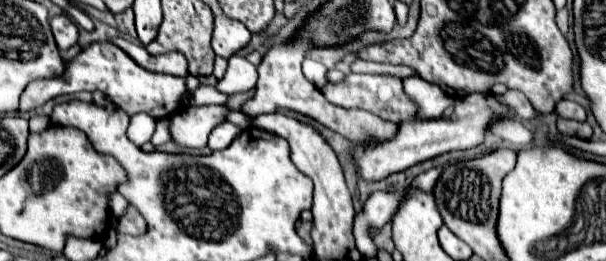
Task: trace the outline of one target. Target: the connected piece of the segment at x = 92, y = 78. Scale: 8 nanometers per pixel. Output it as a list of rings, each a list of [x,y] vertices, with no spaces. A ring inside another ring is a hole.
[[[105,40],[105,42],[93,42],[87,48],[83,48],[73,60],[67,62],[63,76],[31,82],[25,88],[25,92],[21,94],[19,112],[21,114],[31,112],[55,96],[77,94],[81,90],[87,90],[87,92],[101,90],[111,98],[111,102],[115,106],[119,106],[129,116],[133,116],[137,112],[147,112],[149,116],[153,116],[157,120],[173,116],[173,112],[177,112],[177,108],[183,106],[185,94],[189,92],[185,78],[165,76],[161,72],[149,72],[149,70],[141,68],[135,60],[131,60],[131,56],[125,54],[121,48],[117,48],[113,42]]]

